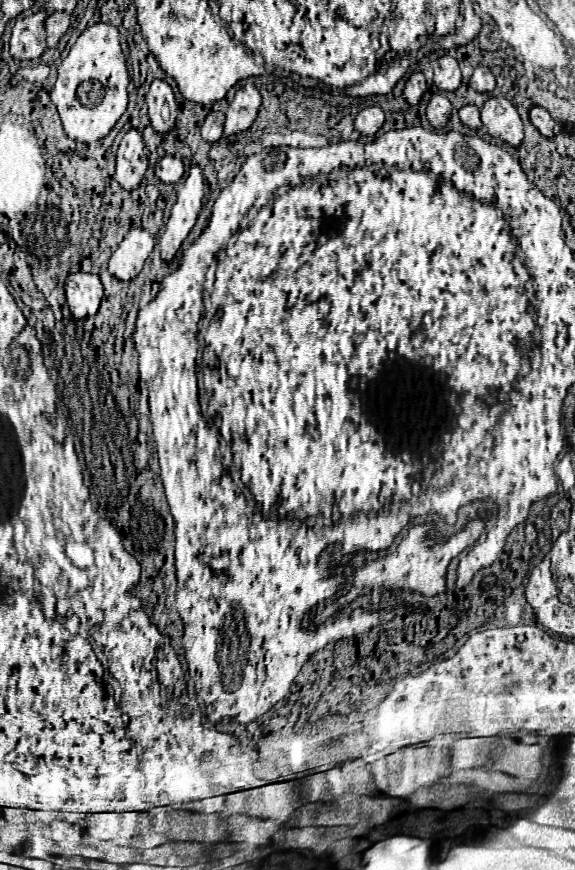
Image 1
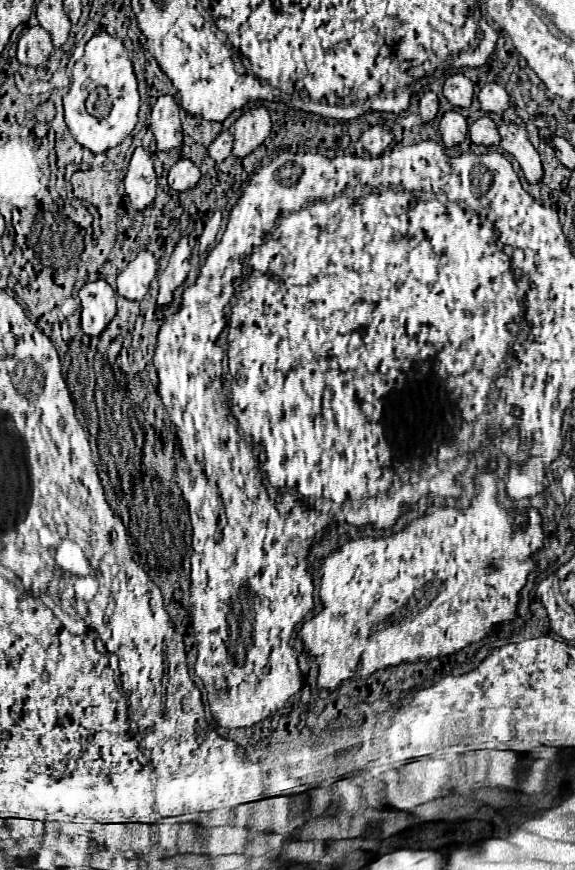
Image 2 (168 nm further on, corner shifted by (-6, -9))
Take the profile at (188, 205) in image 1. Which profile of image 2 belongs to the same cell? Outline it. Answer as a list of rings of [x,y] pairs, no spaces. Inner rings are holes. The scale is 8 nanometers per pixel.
[[[182,235],[178,245],[174,247],[174,253],[166,265],[166,269],[160,273],[160,293],[158,293],[158,303],[168,305],[172,301],[172,293],[176,287],[180,287],[190,271],[190,245],[188,245],[188,235]]]

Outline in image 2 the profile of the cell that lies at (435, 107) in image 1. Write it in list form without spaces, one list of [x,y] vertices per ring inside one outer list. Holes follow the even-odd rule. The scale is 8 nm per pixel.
[[[446,111],[440,119],[440,135],[446,147],[454,147],[464,141],[468,131],[466,119],[458,111]]]

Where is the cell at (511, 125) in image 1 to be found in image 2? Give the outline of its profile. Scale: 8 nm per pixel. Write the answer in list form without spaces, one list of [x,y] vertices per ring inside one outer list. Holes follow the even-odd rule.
[[[504,123],[498,127],[498,133],[502,137],[500,147],[520,163],[528,183],[538,183],[542,179],[542,163],[538,151],[528,139],[526,129],[516,123]]]

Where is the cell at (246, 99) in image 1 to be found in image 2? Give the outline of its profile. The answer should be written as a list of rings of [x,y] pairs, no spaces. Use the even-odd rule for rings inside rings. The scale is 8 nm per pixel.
[[[250,107],[234,123],[234,155],[246,157],[264,143],[270,133],[270,115],[266,107]]]

